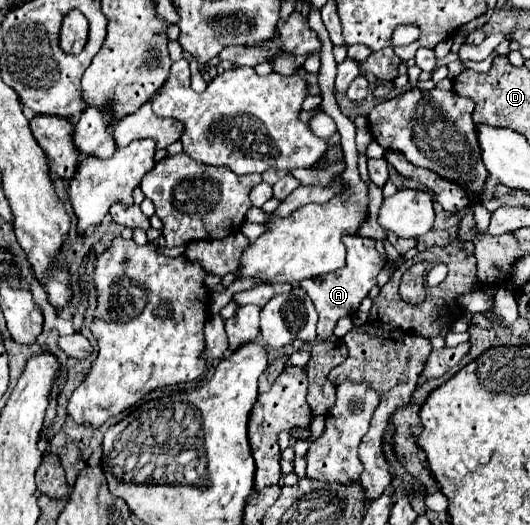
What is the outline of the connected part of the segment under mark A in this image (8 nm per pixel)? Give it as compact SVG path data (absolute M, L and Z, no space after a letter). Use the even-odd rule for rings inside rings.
M344 234L342 238L348 258L346 258L346 266L320 276L320 278L312 278L308 282L300 282L300 288L306 290L306 294L312 298L316 312L318 312L318 338L320 340L328 340L334 334L336 322L344 316L354 316L358 312L360 302L368 296L368 292L376 286L376 276L384 266L384 260L380 258L378 250L376 250L376 240L372 238L364 238L358 234Z

